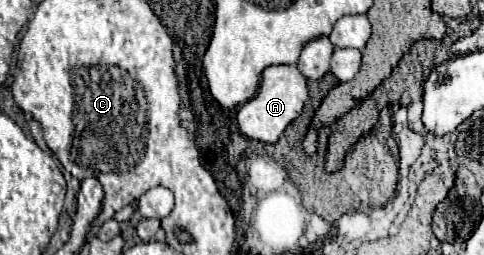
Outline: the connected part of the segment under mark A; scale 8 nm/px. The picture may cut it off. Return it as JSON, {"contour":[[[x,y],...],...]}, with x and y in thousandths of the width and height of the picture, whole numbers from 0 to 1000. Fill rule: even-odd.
{"contour":[[[556,259],[539,290],[539,337],[531,376],[523,376],[490,431],[494,502],[510,541],[523,541],[548,565],[568,565],[585,525],[585,510],[622,447],[634,384],[638,384],[634,314],[630,298],[622,298],[614,259]]]}

